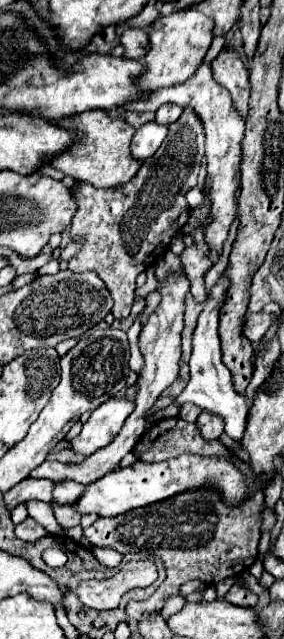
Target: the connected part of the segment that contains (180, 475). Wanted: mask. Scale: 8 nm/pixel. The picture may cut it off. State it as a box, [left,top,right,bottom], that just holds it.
[74,454,252,516]

